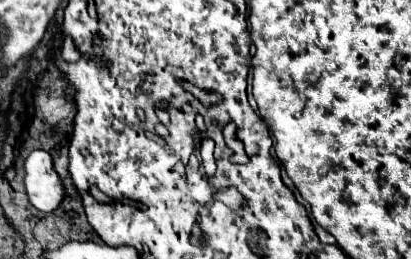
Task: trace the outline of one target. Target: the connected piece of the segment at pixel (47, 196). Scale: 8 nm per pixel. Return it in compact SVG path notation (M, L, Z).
M33 150L29 154L29 158L25 160L25 190L27 190L29 202L41 212L55 210L59 206L59 202L63 200L63 186L61 186L61 180L57 176L57 172L53 170L53 160L51 160L49 152Z

